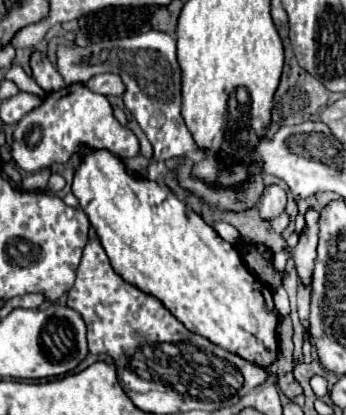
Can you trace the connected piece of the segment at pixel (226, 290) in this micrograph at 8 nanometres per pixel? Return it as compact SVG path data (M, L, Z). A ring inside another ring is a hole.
M83 147L81 155L83 163L75 173L73 195L79 199L79 207L85 211L91 227L99 235L113 269L125 281L157 297L189 331L209 339L213 345L259 367L269 367L275 363L279 349L279 313L273 305L271 291L265 291L265 285L245 267L239 247L223 241L217 231L201 219L201 215L187 213L185 203L179 201L167 187L131 177L131 173L127 173L125 165L113 153Z

